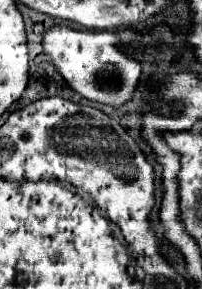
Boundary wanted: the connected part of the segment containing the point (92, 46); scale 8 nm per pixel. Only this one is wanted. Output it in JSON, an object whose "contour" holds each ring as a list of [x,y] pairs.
{"contour":[[[53,27],[43,37],[43,49],[53,59],[53,65],[73,91],[77,91],[81,97],[89,101],[97,101],[117,109],[131,99],[131,93],[141,81],[139,63],[125,59],[115,51],[117,43],[131,43],[131,41],[135,41],[135,35],[131,31],[93,33],[93,31],[73,31],[71,27]]]}

